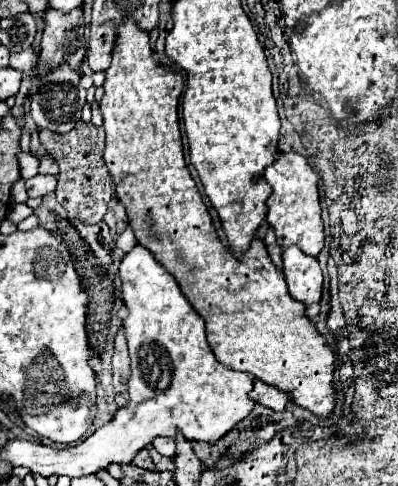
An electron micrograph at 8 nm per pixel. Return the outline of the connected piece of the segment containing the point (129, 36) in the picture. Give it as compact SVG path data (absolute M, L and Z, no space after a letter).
M136 23L120 25L112 63L106 69L106 93L100 101L100 111L106 129L104 161L116 183L116 197L126 207L128 223L134 229L138 243L152 251L156 261L170 275L174 275L184 297L204 319L206 337L216 359L236 371L252 373L264 383L286 391L290 399L294 399L300 407L306 407L318 417L326 417L336 401L332 389L332 349L328 341L310 323L310 319L304 315L304 303L290 297L284 273L270 261L262 239L254 237L242 257L236 257L228 247L220 243L212 219L204 211L204 201L186 167L182 153L178 125L178 97L182 89L184 79L180 73L174 73L172 69L164 69L154 63L152 49L148 45L148 33L138 29Z

